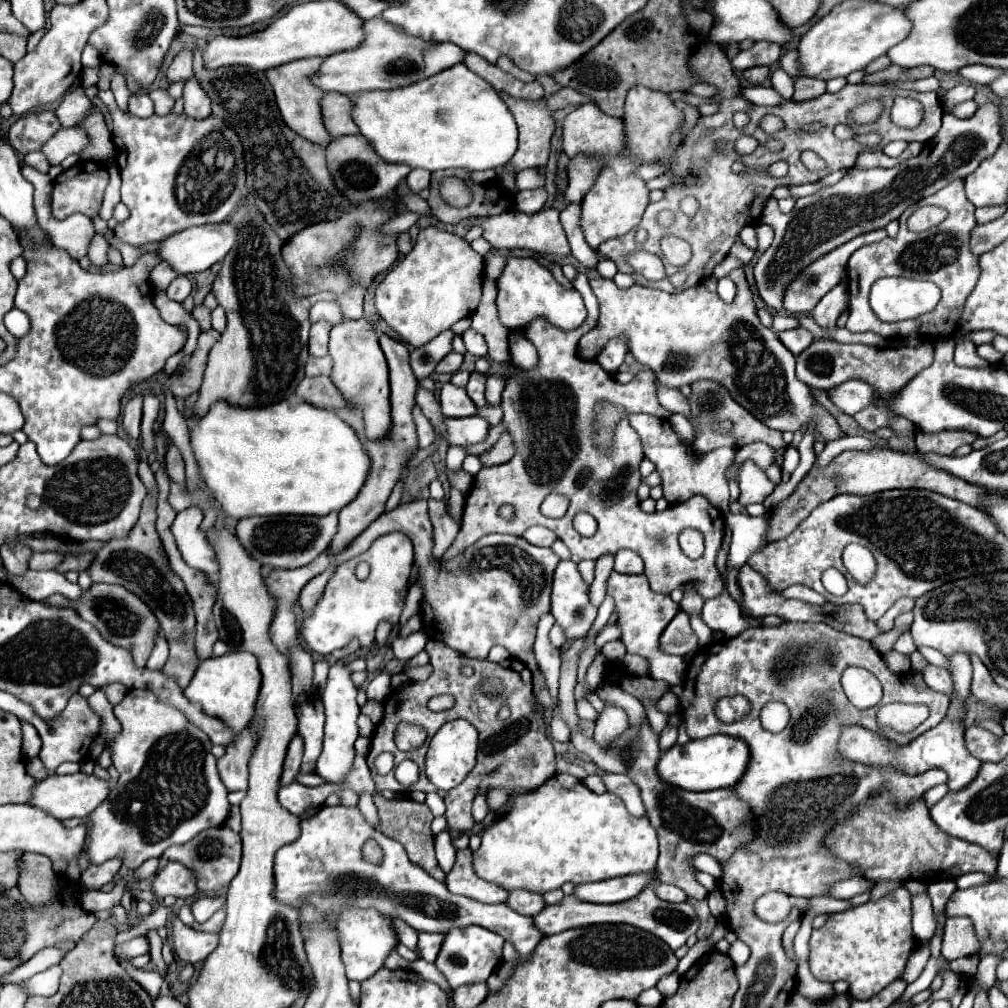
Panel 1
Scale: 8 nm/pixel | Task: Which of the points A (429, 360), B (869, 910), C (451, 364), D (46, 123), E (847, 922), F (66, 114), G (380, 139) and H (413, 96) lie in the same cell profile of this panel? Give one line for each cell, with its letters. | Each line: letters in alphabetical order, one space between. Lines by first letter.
A
B E
C
D
F
G H

